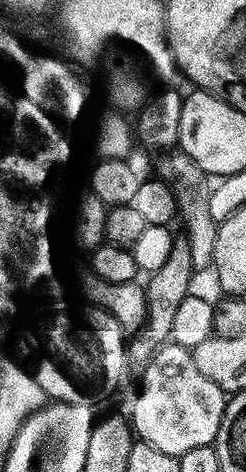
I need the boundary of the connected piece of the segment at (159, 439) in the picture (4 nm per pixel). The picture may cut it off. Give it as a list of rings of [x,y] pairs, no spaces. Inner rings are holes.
[[[171,340],[150,355],[150,361],[145,363],[143,370],[146,371],[142,374],[142,391],[134,402],[133,433],[141,441],[160,448],[160,452],[168,452],[175,456],[180,456],[191,448],[211,445],[214,437],[220,432],[228,395],[215,382],[208,380],[208,376],[204,376],[200,368],[196,368],[192,351]]]

